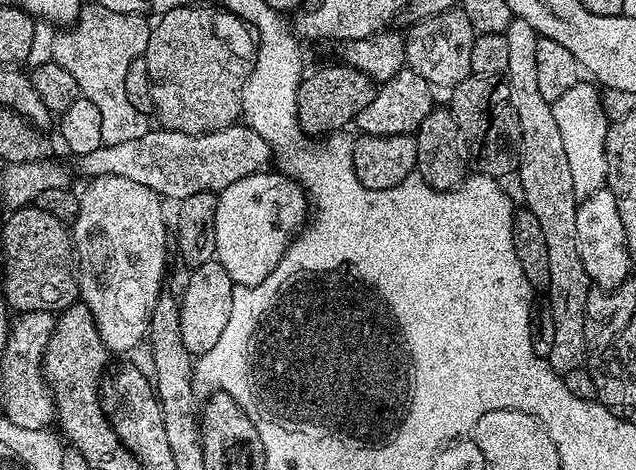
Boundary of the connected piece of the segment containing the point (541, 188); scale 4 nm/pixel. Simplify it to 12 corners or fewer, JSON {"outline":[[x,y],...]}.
{"outline":[[511,18],[516,176],[548,244],[550,368],[587,362],[592,284],[576,253],[572,168],[536,78],[528,21]]}

